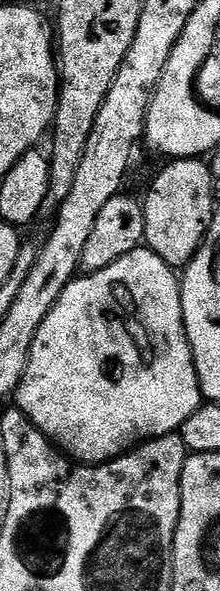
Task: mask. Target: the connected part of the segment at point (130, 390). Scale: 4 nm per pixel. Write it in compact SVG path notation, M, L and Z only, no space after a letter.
M139 248L128 252L128 256L120 256L116 264L108 264L108 268L100 272L75 277L74 281L68 284L68 288L64 288L60 300L56 300L52 312L48 312L44 324L40 324L40 332L36 332L36 340L28 356L28 368L16 391L17 398L17 409L21 410L24 416L28 416L31 424L44 437L49 438L63 454L79 464L111 462L127 450L133 450L143 442L149 442L151 438L163 438L169 434L179 433L184 420L188 420L192 412L201 408L204 399L198 383L198 373L194 367L194 357L190 351L190 342L186 339L186 325L182 315L182 288L175 267L164 264L164 260L160 260L160 256L156 256L156 252L149 248Z

